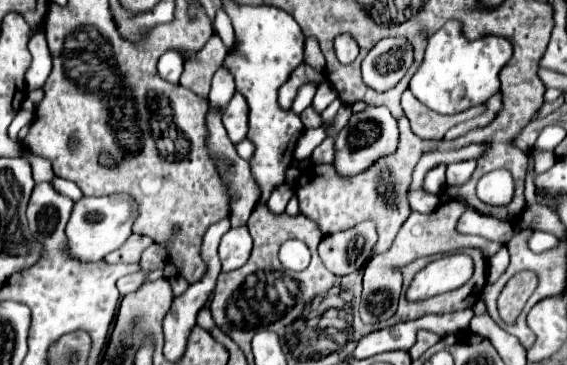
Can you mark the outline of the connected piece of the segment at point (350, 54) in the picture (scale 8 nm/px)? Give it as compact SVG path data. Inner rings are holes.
M338 35L334 47L340 63L352 63L358 57L358 43L350 35Z

